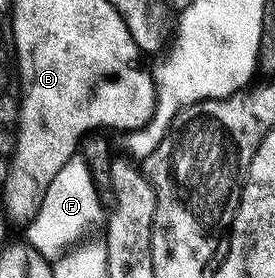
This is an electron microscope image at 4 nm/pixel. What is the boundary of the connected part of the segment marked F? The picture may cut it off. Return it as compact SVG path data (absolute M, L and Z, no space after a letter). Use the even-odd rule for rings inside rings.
M77 153L57 171L53 181L49 183L37 216L25 229L25 239L31 247L51 259L60 256L67 248L76 244L85 229L100 216L101 219L102 215L103 210L89 167L81 154Z

